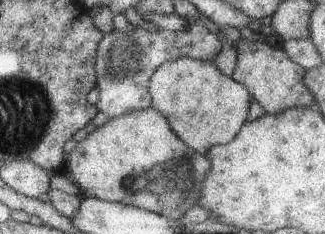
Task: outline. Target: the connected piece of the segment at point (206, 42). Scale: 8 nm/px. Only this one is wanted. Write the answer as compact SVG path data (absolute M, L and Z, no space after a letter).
M191 21L188 28L179 31L156 29L154 31L142 27L134 27L129 31L112 29L103 34L93 64L95 70L95 86L98 100L95 107L108 118L114 118L131 110L147 109L151 106L148 92L148 81L155 68L169 60L189 56L201 61L212 61L220 52L222 44L218 35L208 31L202 21Z

